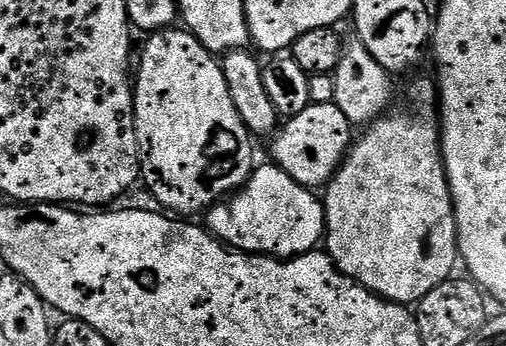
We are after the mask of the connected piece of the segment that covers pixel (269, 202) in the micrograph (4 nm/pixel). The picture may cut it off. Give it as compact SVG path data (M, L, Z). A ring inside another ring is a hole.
M269 161L262 167L261 164L254 166L253 175L245 186L228 201L214 203L207 212L207 218L208 230L226 247L251 255L268 255L274 259L294 259L297 255L318 250L325 238L325 205L318 192L299 185L299 181L287 177L281 167Z

